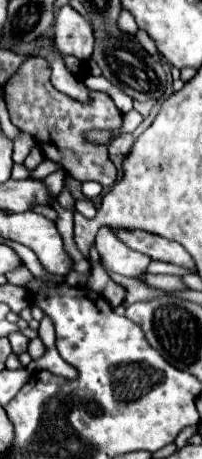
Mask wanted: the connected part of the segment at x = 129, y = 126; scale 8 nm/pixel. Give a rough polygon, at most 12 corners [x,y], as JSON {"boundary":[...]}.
{"boundary":[[135,109],[123,115],[121,133],[133,133],[143,117]]}

